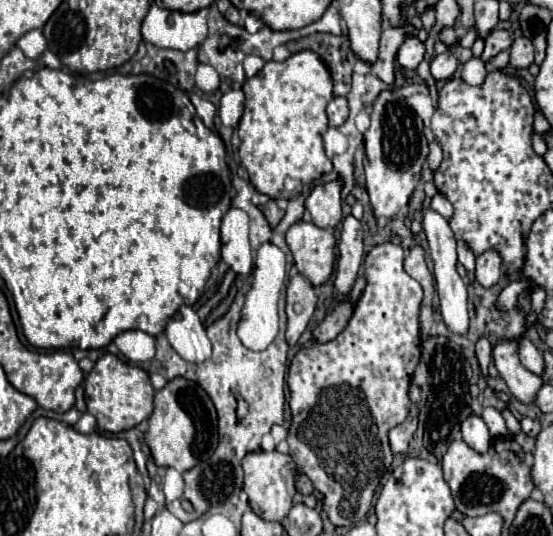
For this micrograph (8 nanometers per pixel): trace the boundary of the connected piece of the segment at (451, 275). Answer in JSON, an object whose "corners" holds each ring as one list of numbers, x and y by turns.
{"corners":[[432,209,424,211,422,227,424,227,424,233,428,237,430,255,432,255,432,261,434,261,434,275,436,275,436,289,438,289,438,295,440,295,440,313,442,313,442,319,444,319,446,327,452,333,464,335,468,331,468,323,470,321,468,321,466,285,464,285,464,281,460,279,460,275,456,271,456,239,454,239,454,233,452,233,448,221,442,215,438,215,436,211,432,211]]}

